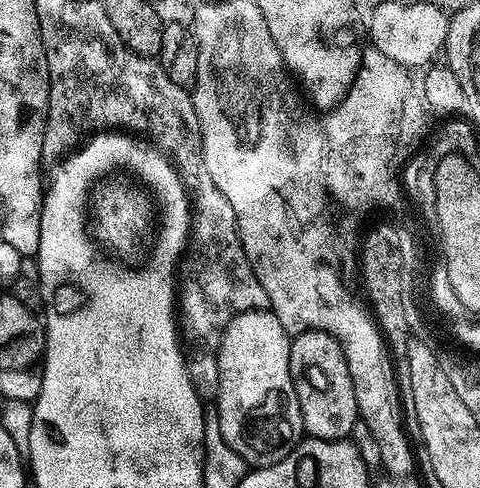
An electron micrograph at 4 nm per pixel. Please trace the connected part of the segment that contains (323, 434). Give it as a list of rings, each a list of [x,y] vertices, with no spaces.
[[[323,330],[295,333],[290,340],[290,375],[300,404],[303,431],[309,437],[329,442],[349,439],[360,419],[348,360],[344,360],[338,341]]]

